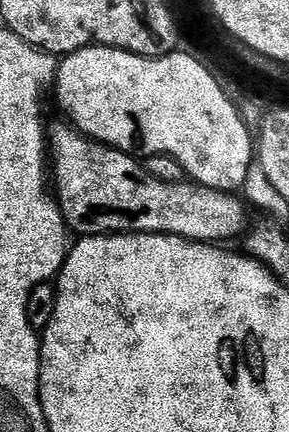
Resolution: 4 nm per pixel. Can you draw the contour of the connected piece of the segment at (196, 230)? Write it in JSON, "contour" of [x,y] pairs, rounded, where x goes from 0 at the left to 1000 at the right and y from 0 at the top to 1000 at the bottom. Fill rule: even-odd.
{"contour":[[[239,280],[170,285],[166,292],[166,366],[180,377],[180,440],[194,451],[201,484],[215,491],[215,507],[228,512],[232,525],[246,535],[260,532],[260,544],[308,546],[315,542],[592,542],[623,551],[647,551],[657,560],[709,560],[716,565],[782,565],[792,551],[810,551],[855,530],[851,486],[858,477],[834,456],[775,440],[727,440],[716,431],[689,431],[654,417],[633,417],[609,426],[567,426],[536,412],[516,412],[502,391],[484,382],[474,363],[433,356],[426,347],[394,347],[384,338],[356,338],[349,329],[332,329],[318,319],[277,308],[242,289]]]}

